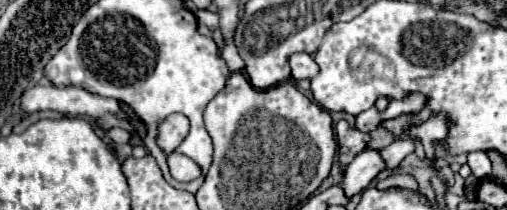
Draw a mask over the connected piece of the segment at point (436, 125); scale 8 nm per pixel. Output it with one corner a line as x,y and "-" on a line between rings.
436,113
432,119
424,121
422,125
412,127
412,129
408,131
408,135
420,139
424,147
426,158
434,162
433,141
434,139
436,139
436,141
442,141
442,139
448,135
450,125
452,125
452,121
450,121
448,113

